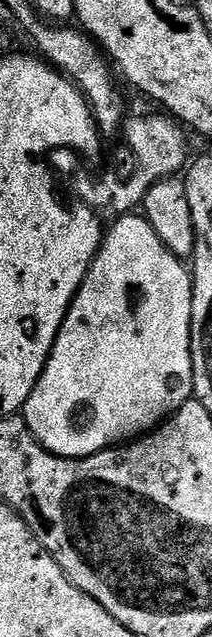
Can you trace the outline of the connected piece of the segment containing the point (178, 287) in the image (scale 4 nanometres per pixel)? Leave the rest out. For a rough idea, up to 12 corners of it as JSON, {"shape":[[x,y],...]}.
{"shape":[[106,229],[21,415],[54,456],[195,391],[192,273]]}

